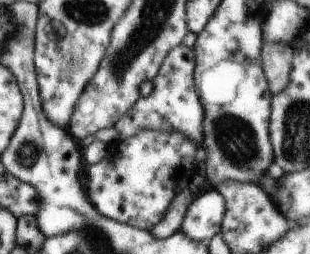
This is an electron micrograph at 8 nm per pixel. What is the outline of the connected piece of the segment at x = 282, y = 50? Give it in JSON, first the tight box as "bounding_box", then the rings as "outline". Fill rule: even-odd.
{"bounding_box":[261,42,293,95],"outline":[[[264,42],[261,50],[262,68],[272,95],[280,93],[290,82],[293,50],[288,43]]]}

